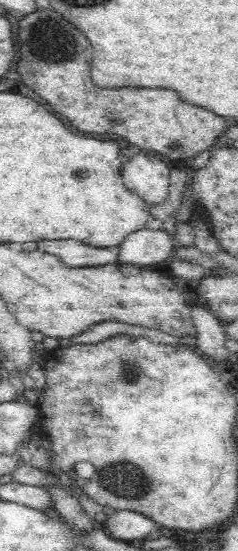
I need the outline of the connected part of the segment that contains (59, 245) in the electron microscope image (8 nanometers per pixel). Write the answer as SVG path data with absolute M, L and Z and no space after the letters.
M71 239L42 240L38 249L45 253L57 255L59 260L69 267L101 266L116 263L119 259L121 245L114 247L92 247Z

